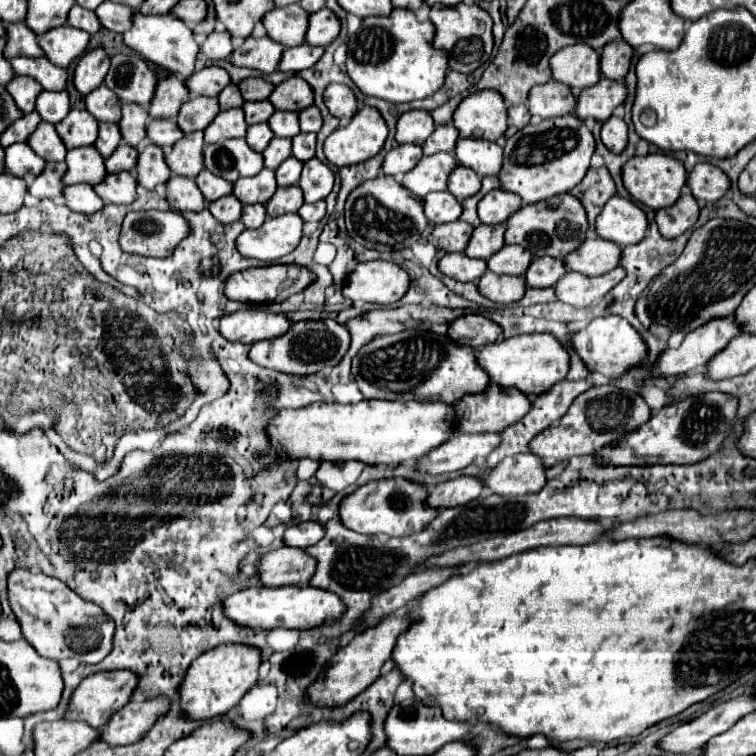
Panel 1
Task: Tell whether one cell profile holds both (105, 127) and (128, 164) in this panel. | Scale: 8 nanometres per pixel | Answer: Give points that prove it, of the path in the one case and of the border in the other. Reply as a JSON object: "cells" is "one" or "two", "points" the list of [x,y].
{"cells":"two","points":[[105,159],[110,158],[110,156],[116,151],[116,148],[118,148],[118,146],[121,144],[121,141],[123,141]]}

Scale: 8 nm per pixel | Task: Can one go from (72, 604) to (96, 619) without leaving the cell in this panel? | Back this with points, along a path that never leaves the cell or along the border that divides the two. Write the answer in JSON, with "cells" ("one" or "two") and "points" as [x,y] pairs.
{"cells":"one","points":[[80,619]]}

